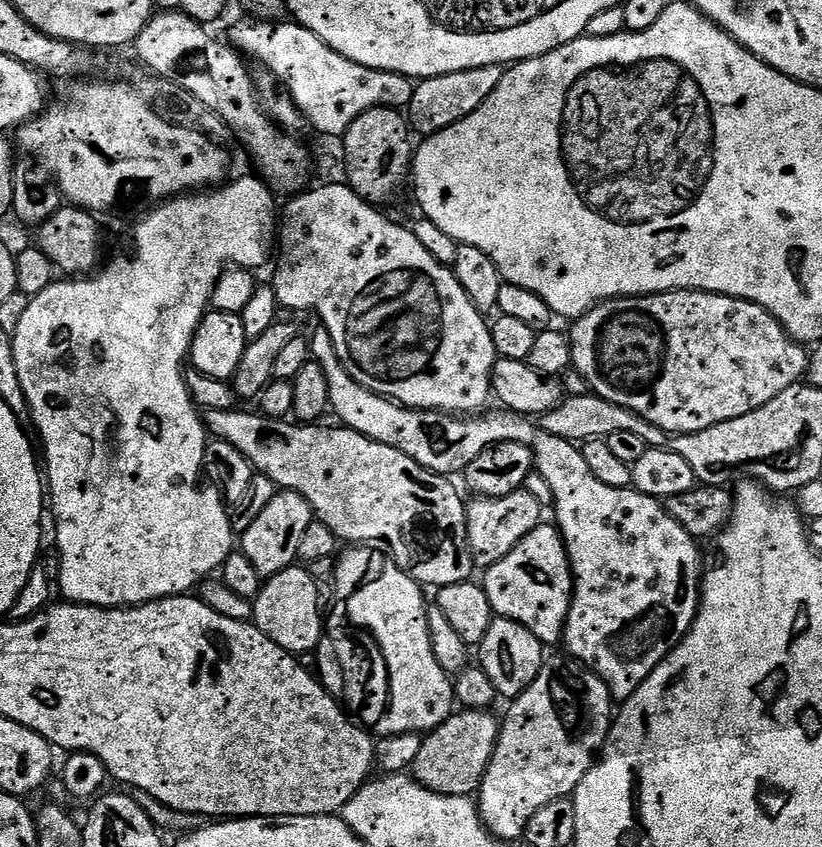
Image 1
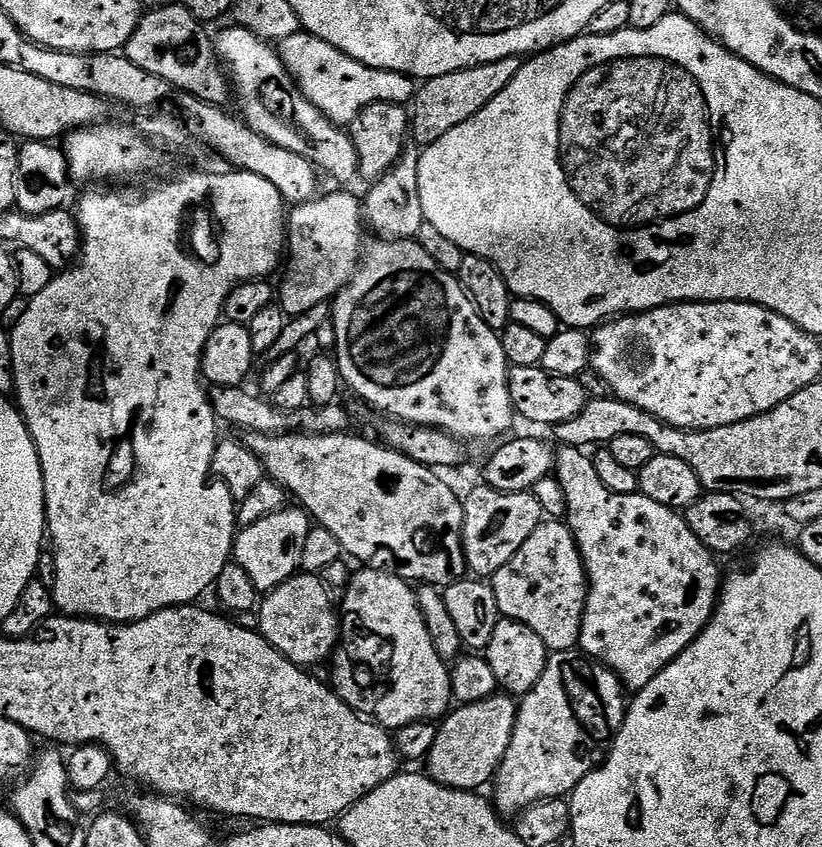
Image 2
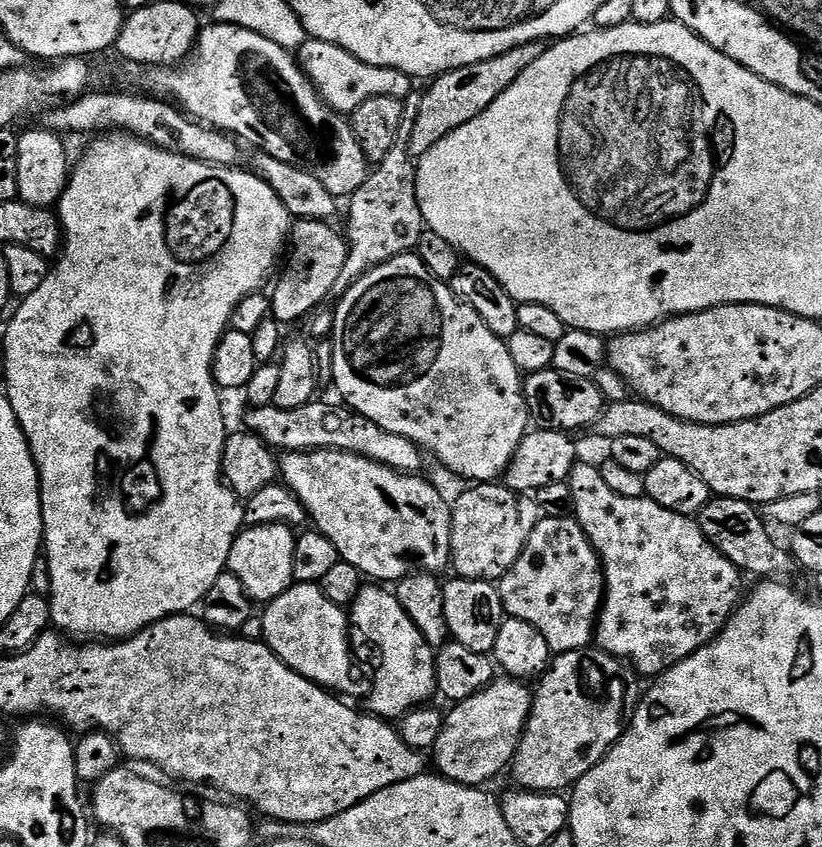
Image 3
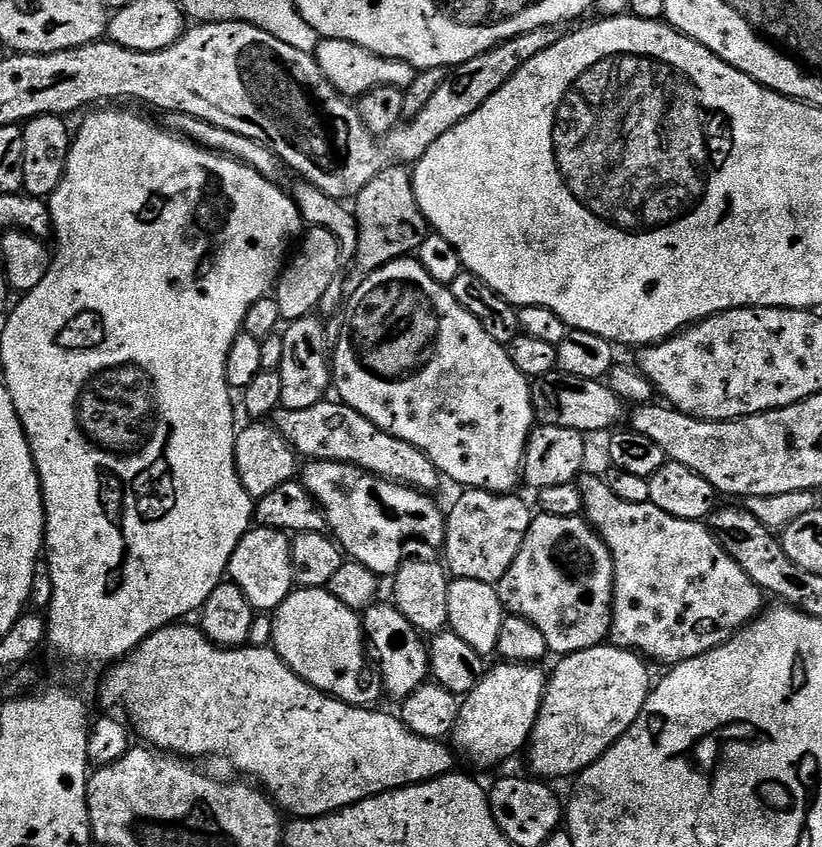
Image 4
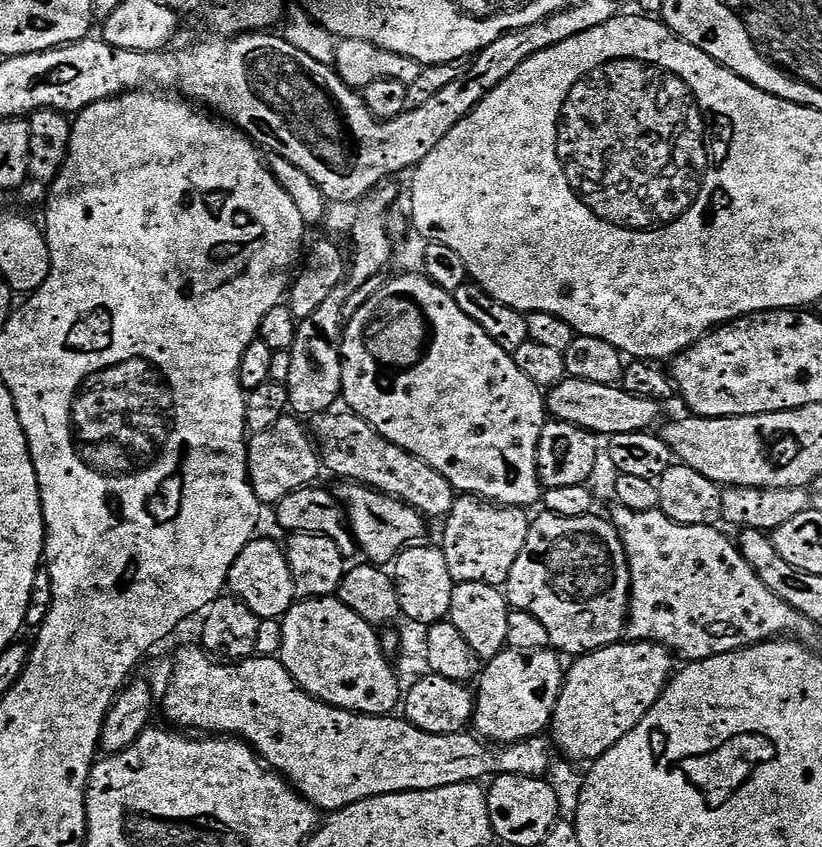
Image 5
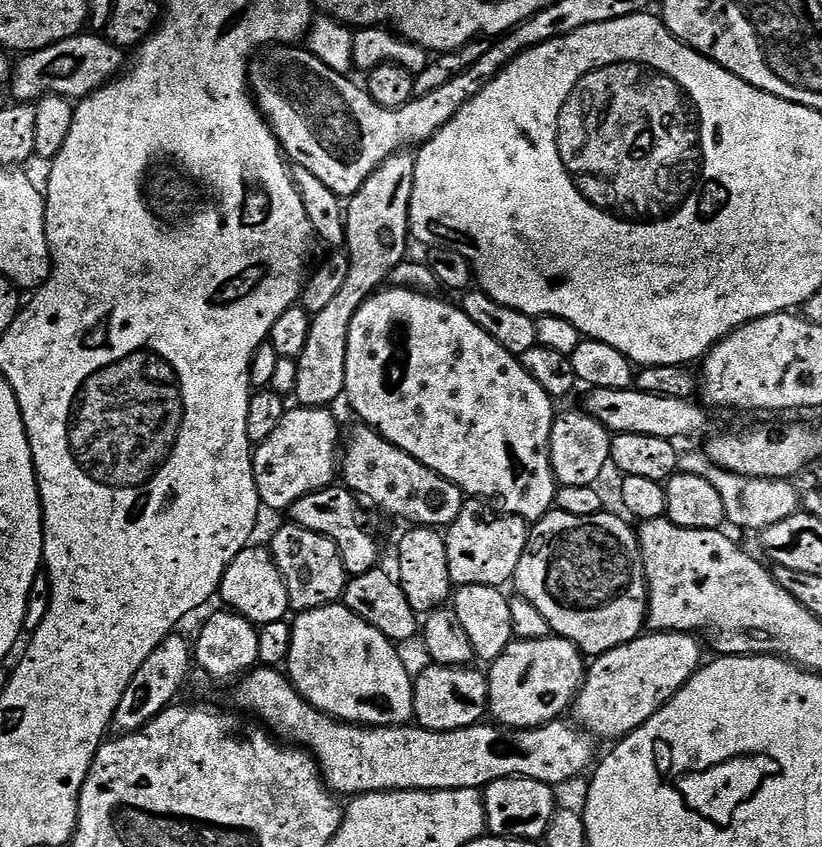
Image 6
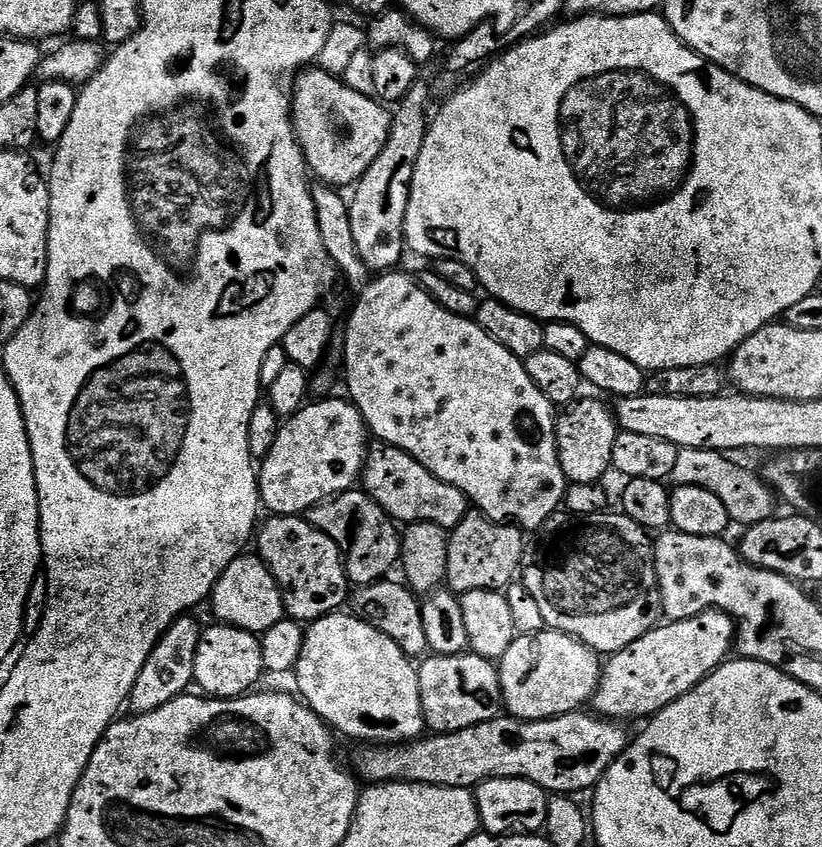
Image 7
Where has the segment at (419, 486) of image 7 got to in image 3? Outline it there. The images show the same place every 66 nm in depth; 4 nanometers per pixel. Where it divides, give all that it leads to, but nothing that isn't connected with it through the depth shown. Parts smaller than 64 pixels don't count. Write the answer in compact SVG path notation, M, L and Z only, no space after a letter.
M313 402L297 408L280 408L273 403L265 404L262 408L252 406L247 409L248 417L243 427L261 436L273 449L285 450L287 453L334 448L356 452L359 456L366 456L400 472L416 474L421 471L419 468L423 466L426 456L419 444L398 434L390 434L390 430L382 430L378 422L370 422L370 418L358 414L343 403L320 403Z

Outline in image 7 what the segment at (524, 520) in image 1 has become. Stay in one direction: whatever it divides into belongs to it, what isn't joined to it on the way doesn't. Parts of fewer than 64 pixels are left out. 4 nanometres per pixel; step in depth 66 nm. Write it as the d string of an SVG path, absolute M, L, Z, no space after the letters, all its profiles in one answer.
M483 514L465 516L459 526L451 529L448 537L447 587L457 594L474 590L495 592L507 589L517 579L525 559L524 536L521 529L511 524L495 524Z

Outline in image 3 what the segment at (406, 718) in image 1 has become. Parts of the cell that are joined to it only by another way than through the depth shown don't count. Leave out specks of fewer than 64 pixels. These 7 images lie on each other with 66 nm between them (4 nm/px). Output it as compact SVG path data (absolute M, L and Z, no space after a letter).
M376 582L365 583L350 605L350 620L360 620L360 628L374 633L376 640L384 644L384 672L375 672L370 684L376 692L376 700L366 700L371 715L396 722L413 708L427 705L431 701L428 699L437 695L433 645L424 641L395 591Z

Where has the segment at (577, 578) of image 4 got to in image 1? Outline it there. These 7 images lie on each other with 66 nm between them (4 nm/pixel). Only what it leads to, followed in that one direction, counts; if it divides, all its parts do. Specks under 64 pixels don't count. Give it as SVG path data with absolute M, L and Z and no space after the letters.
M540 523L506 558L487 568L483 576L482 587L497 617L520 623L544 646L563 641L564 623L572 605L572 567L559 528Z

